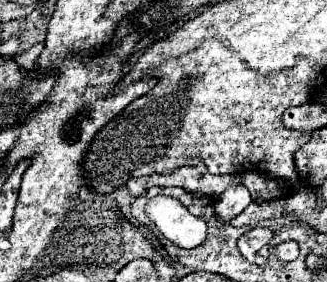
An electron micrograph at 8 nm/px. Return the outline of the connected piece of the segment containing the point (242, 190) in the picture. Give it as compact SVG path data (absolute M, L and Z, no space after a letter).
M238 185L238 187L230 187L226 189L222 195L216 197L216 203L214 203L214 217L228 225L232 217L240 215L248 205L252 203L252 197L248 193L248 189L244 185Z

